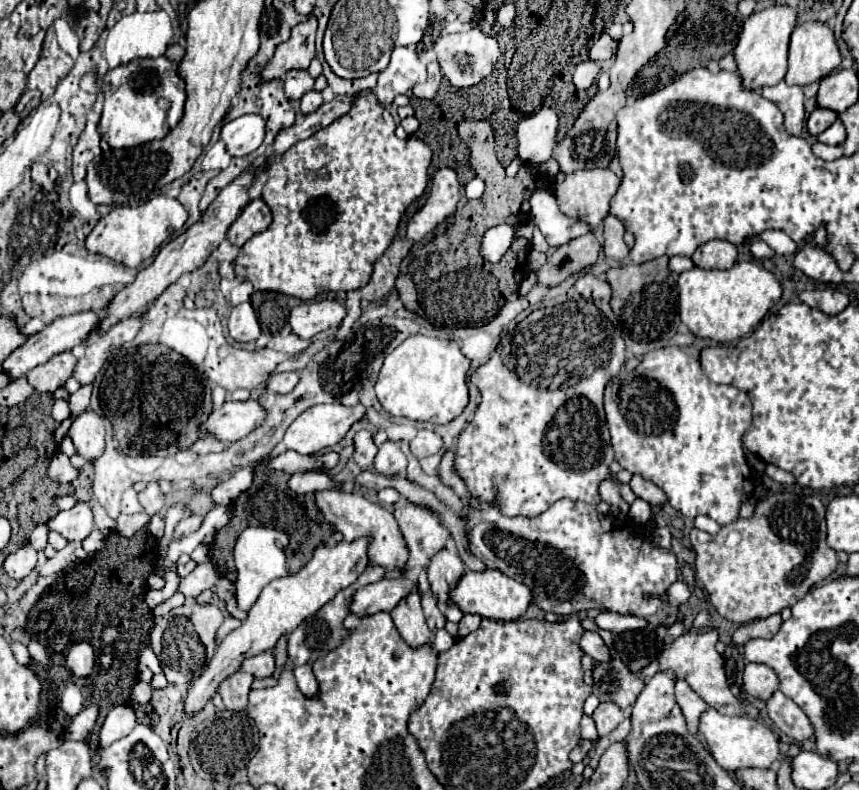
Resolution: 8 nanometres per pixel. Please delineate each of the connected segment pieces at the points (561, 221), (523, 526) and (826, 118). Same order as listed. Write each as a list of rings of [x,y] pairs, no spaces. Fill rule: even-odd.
[[[535,189],[529,197],[529,203],[531,219],[541,229],[551,247],[559,247],[575,237],[585,235],[587,231],[593,231],[587,223],[563,215],[559,211],[555,195],[549,193],[547,189]]]
[[[471,499],[471,509],[467,513],[467,537],[471,553],[477,555],[489,569],[499,569],[501,573],[513,577],[515,581],[525,583],[533,595],[535,605],[543,611],[567,617],[573,613],[583,613],[589,609],[599,611],[615,611],[615,613],[633,613],[645,617],[651,625],[673,623],[683,619],[679,607],[673,607],[659,597],[667,593],[667,587],[679,579],[679,563],[673,551],[657,547],[647,533],[635,535],[631,527],[619,527],[619,523],[627,523],[623,517],[611,517],[597,513],[595,505],[583,501],[561,499],[551,505],[541,517],[505,517],[497,507],[489,503],[479,503]],[[645,593],[653,599],[645,601]]]
[[[817,107],[817,109],[809,115],[809,119],[807,119],[807,129],[809,129],[809,133],[811,133],[813,137],[817,137],[817,135],[823,133],[835,119],[837,119],[837,113],[835,113],[835,111]]]

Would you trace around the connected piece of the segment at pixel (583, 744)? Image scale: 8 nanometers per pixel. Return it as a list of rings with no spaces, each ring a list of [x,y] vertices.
[[[581,740],[579,745],[577,745],[570,753],[570,759],[573,763],[578,763],[583,761],[584,757],[587,755],[588,751],[593,747],[593,743],[587,740]]]

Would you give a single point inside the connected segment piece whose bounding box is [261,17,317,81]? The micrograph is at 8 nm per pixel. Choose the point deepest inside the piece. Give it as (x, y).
(296, 53)

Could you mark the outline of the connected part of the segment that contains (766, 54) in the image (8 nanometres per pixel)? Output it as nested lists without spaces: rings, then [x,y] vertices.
[[[773,5],[759,13],[747,17],[737,47],[733,49],[733,57],[737,61],[737,73],[743,81],[745,89],[763,89],[767,85],[775,85],[785,77],[787,71],[787,49],[789,37],[795,25],[797,11],[787,5]]]

